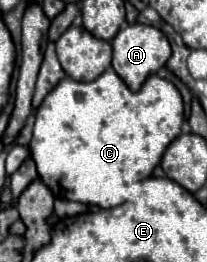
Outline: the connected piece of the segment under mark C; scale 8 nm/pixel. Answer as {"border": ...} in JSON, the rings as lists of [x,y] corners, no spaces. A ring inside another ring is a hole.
{"border":[[[112,69],[104,71],[98,79],[90,83],[80,83],[64,77],[38,107],[30,141],[30,155],[36,163],[42,183],[52,191],[56,199],[112,209],[126,201],[128,185],[152,175],[166,147],[180,135],[182,123],[182,97],[170,81],[160,79],[158,75],[150,75],[138,93],[130,91]]]}

